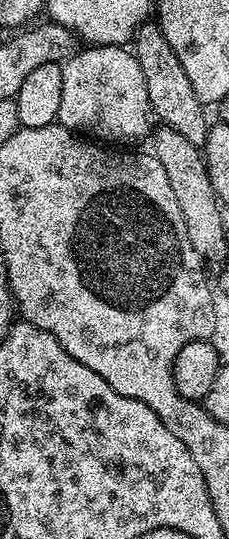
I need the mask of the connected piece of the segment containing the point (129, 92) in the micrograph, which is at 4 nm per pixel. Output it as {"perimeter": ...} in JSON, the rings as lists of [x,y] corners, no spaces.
{"perimeter":[[[90,46],[79,49],[61,67],[59,125],[106,144],[136,142],[149,135],[152,111],[147,84],[133,51],[121,46]]]}

